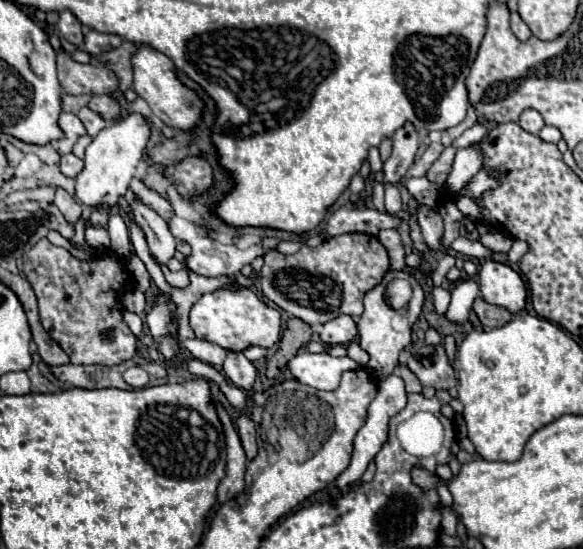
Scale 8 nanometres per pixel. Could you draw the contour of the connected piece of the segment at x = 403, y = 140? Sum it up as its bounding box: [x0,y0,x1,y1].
[383,125,419,183]

